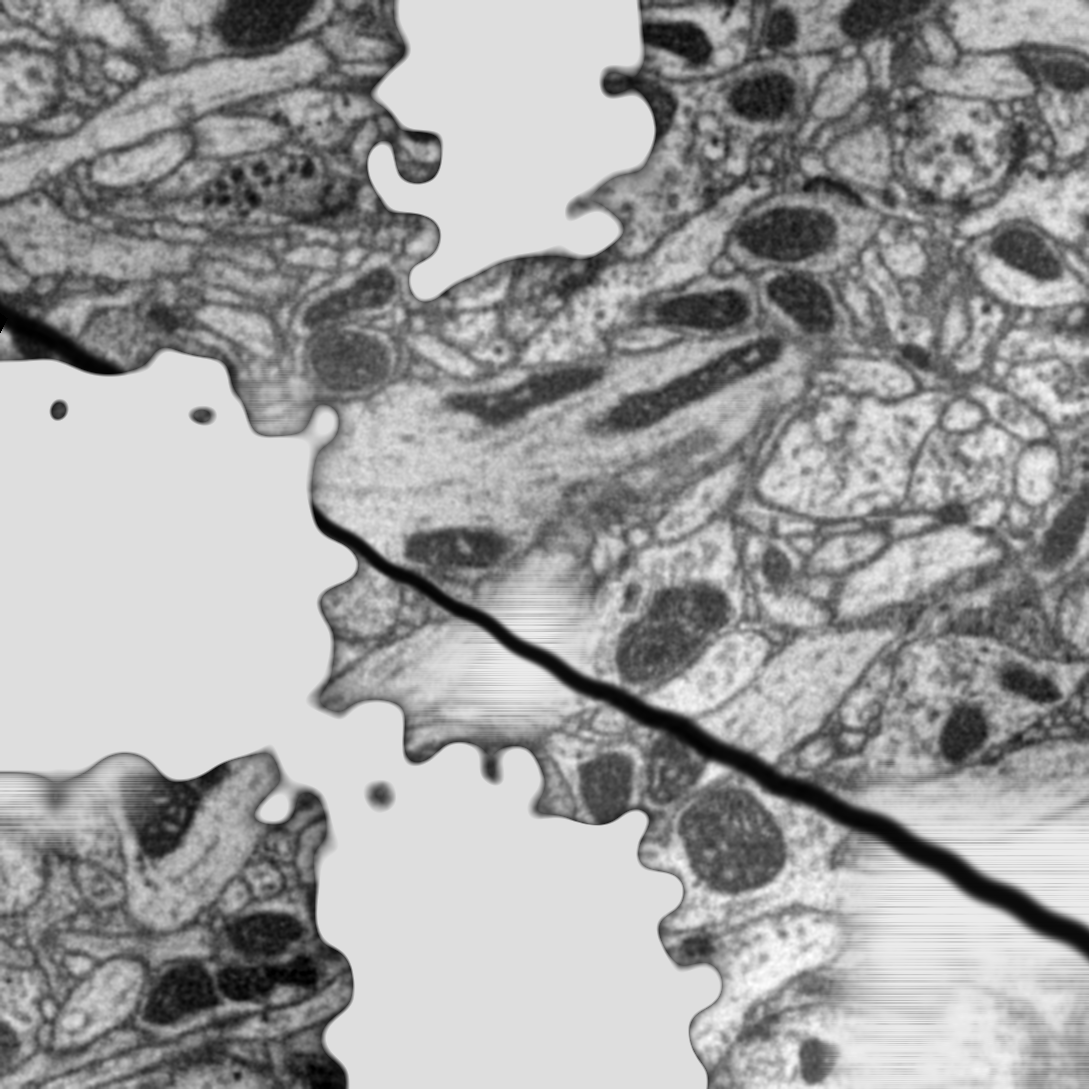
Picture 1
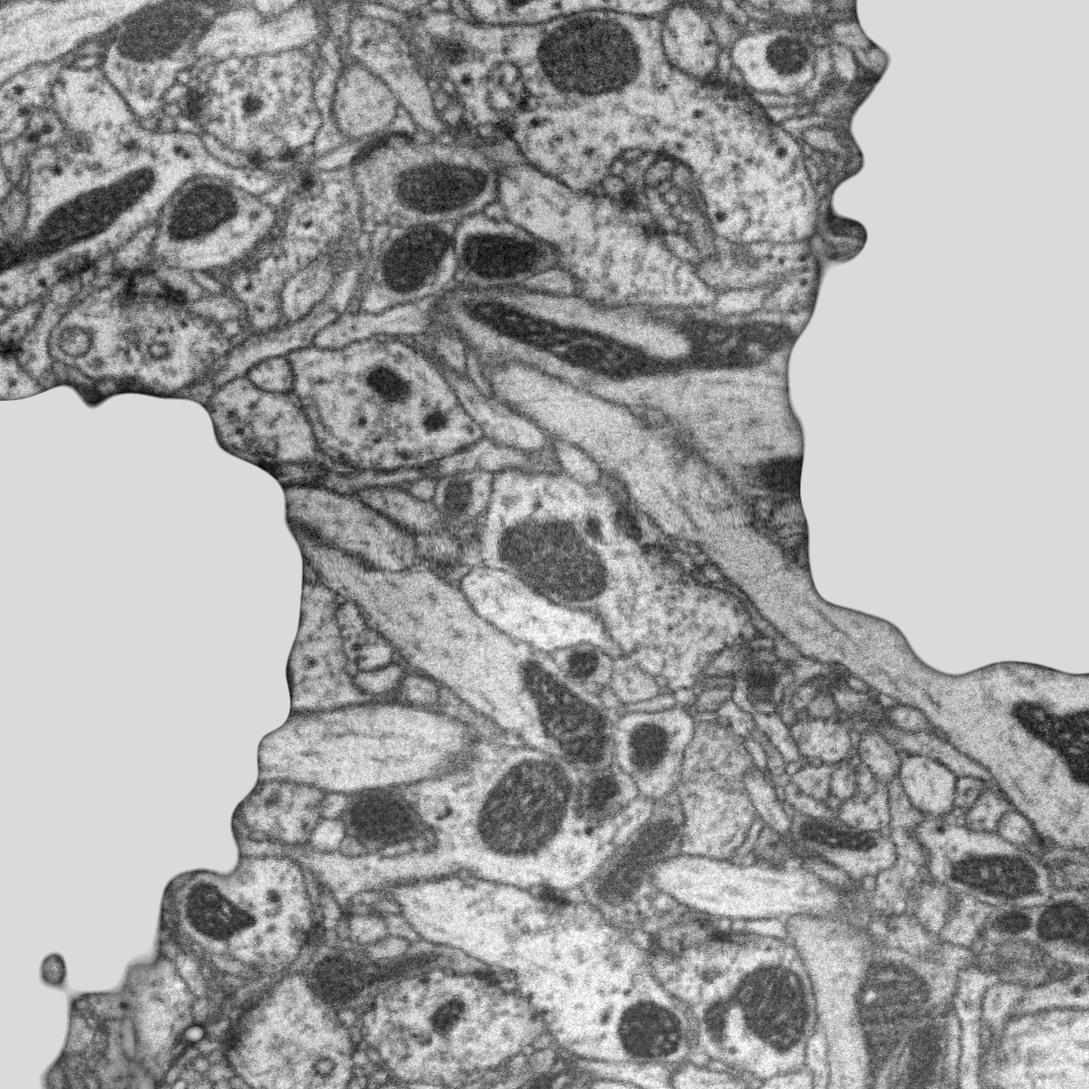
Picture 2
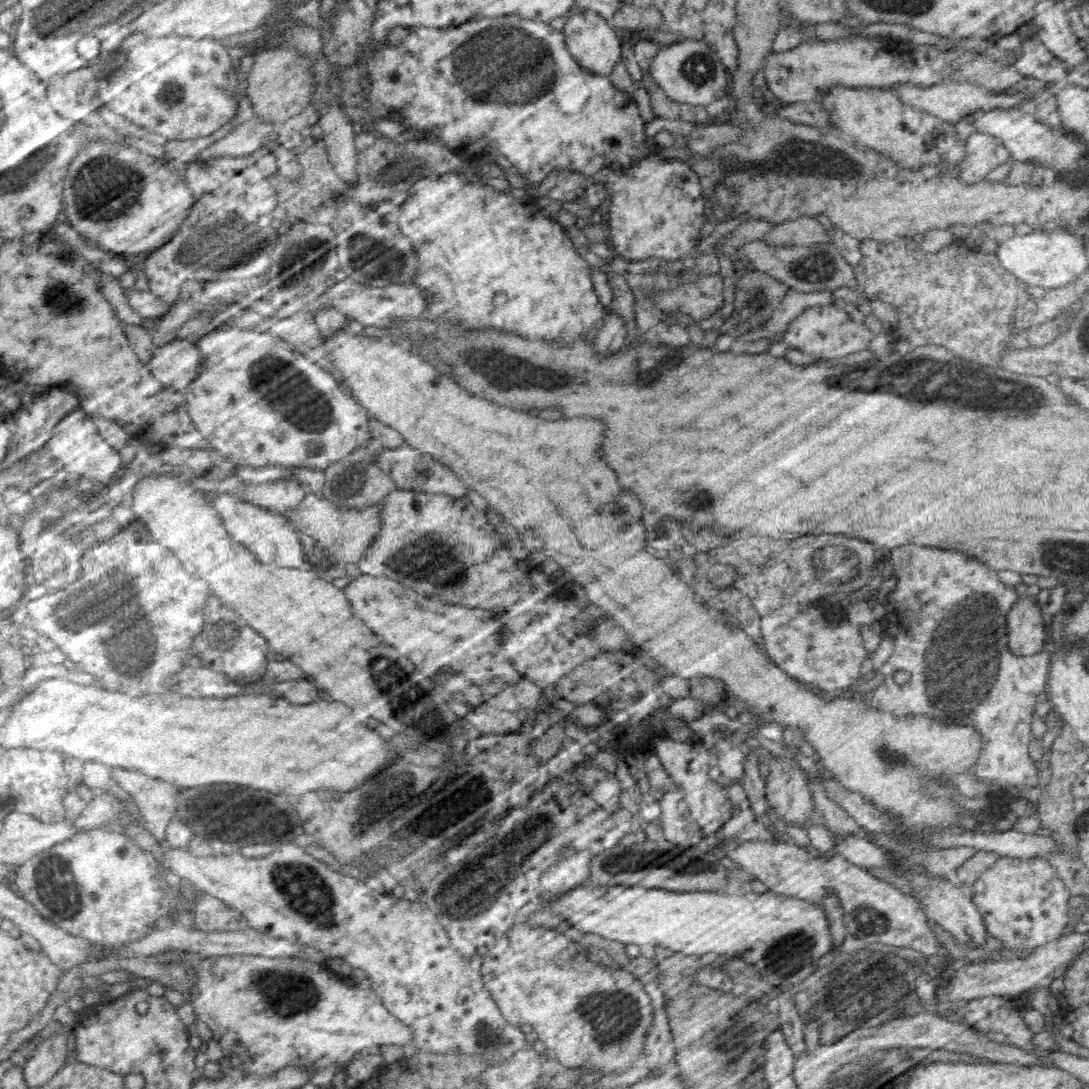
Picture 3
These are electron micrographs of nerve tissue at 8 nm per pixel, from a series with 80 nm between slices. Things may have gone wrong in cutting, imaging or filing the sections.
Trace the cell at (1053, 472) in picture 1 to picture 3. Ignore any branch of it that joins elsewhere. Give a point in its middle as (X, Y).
(76, 443)

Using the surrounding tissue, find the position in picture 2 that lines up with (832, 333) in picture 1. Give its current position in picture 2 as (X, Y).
(389, 286)

